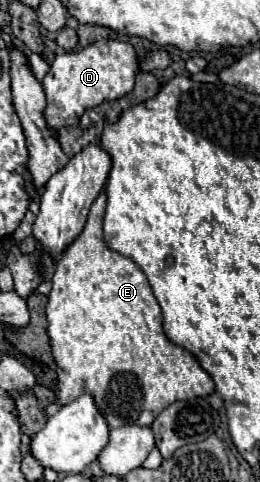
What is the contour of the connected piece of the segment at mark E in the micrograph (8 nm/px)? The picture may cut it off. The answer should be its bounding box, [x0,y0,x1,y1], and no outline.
[46,192,214,430]

